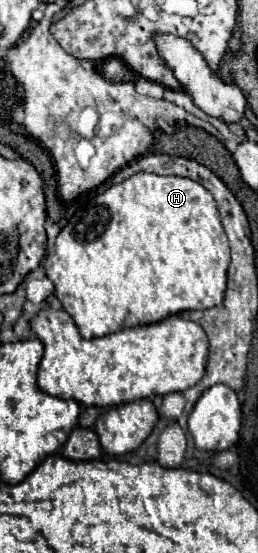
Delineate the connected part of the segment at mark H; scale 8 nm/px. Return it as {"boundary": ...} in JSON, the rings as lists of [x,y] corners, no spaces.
{"boundary":[[[137,172],[131,178],[113,184],[109,190],[99,194],[89,208],[77,212],[73,218],[69,218],[67,226],[61,230],[55,242],[55,254],[46,257],[42,261],[42,266],[46,271],[49,280],[55,284],[55,296],[63,304],[65,312],[75,320],[79,332],[83,338],[97,338],[97,336],[107,336],[113,332],[119,332],[123,328],[135,328],[135,326],[147,326],[155,324],[159,320],[165,320],[167,316],[185,312],[185,310],[207,310],[223,302],[225,290],[227,290],[227,268],[229,268],[229,244],[227,236],[223,232],[219,212],[215,206],[215,200],[207,188],[203,188],[199,182],[189,180],[189,178],[179,178],[179,176],[159,176],[159,174],[149,174],[149,172]]]}

